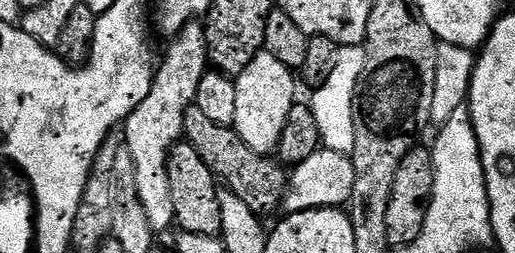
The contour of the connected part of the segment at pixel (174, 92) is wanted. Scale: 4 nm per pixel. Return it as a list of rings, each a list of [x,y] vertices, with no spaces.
[[[192,23],[186,25],[179,34],[170,38],[167,49],[167,58],[158,62],[153,87],[141,103],[127,116],[125,122],[126,144],[129,155],[133,155],[133,167],[137,175],[137,195],[141,199],[141,207],[145,207],[145,215],[149,215],[151,228],[156,231],[172,228],[175,225],[175,212],[173,211],[173,195],[169,195],[169,171],[167,160],[171,148],[179,144],[184,136],[185,115],[192,109],[197,95],[197,87],[201,87],[201,79],[209,71],[207,60],[207,30],[202,24]]]

